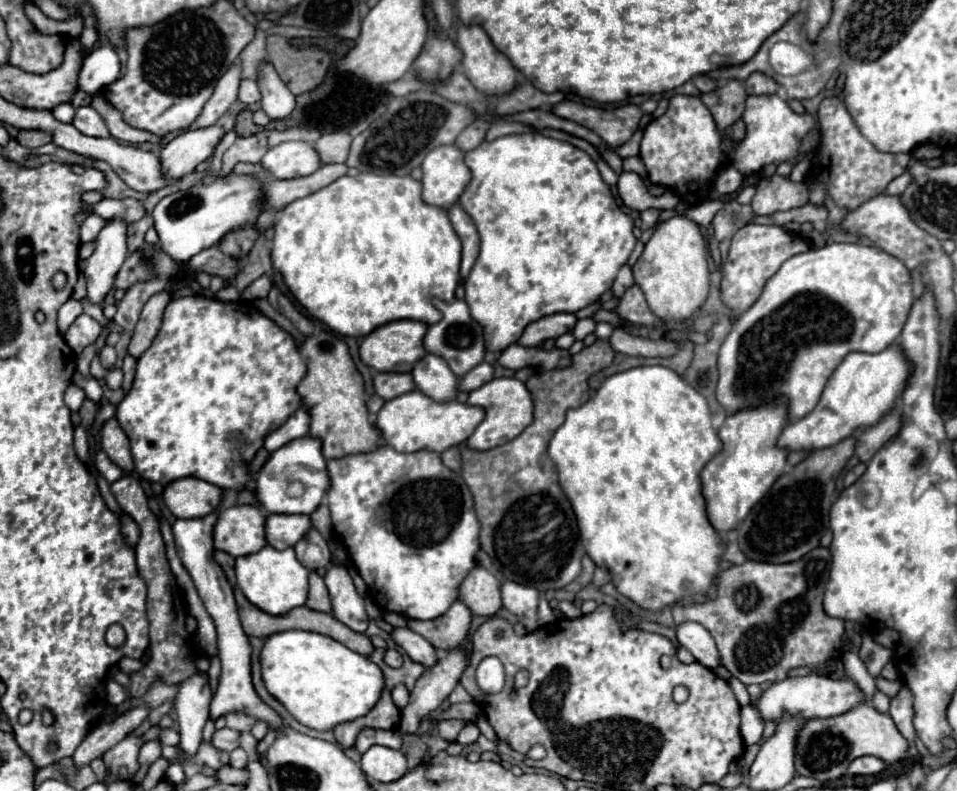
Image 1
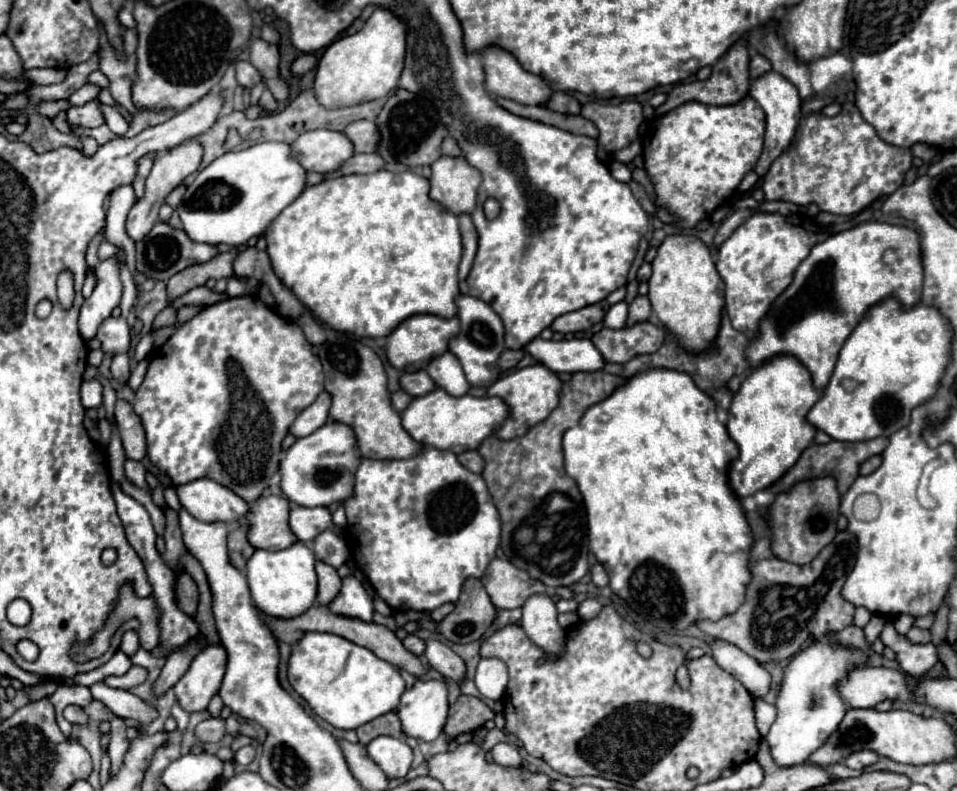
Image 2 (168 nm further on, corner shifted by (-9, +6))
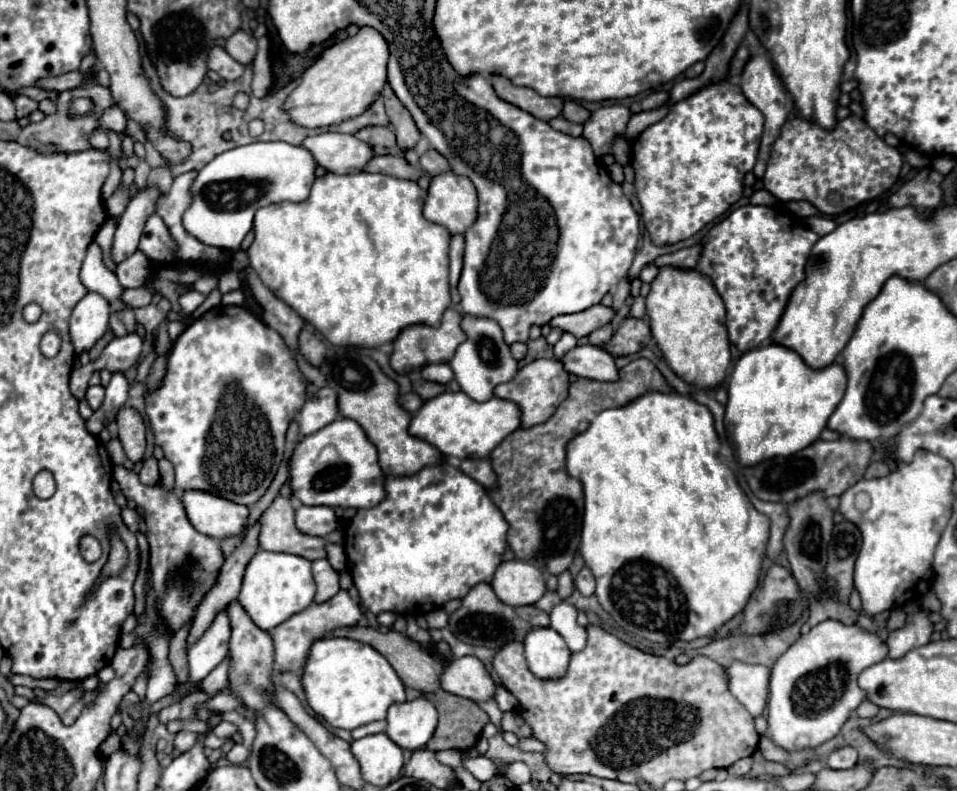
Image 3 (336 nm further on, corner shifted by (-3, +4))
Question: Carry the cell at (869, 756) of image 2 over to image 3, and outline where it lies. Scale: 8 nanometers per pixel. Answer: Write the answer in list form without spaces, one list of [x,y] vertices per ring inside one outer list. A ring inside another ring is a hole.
[[[842,747],[828,757],[830,769],[852,769],[858,763],[858,753],[852,747]]]

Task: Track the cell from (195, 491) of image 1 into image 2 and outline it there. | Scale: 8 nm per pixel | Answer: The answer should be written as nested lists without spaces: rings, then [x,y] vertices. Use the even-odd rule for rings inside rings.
[[[196,479],[180,485],[176,491],[182,507],[204,523],[236,523],[250,509],[242,497],[212,479]]]

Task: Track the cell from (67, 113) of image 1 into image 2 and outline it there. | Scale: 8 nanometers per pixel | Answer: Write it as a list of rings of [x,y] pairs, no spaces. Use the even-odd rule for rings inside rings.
[[[42,101],[42,103],[38,103],[34,109],[36,109],[38,113],[42,113],[42,115],[54,119],[60,109],[68,109],[68,107],[70,107],[68,101]]]

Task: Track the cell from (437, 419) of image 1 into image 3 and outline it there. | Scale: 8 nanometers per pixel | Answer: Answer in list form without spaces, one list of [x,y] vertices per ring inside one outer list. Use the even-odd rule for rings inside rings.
[[[444,391],[428,401],[412,415],[408,433],[424,439],[426,443],[434,445],[444,457],[450,459],[484,459],[490,455],[492,447],[500,443],[506,435],[516,431],[520,425],[520,411],[512,401],[492,397],[484,403],[478,403],[464,395],[462,391]]]

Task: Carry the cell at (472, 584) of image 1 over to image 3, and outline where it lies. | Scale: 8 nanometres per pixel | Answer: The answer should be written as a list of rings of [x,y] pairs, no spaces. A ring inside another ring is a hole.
[[[518,559],[500,563],[490,585],[504,605],[534,605],[546,593],[542,571]]]

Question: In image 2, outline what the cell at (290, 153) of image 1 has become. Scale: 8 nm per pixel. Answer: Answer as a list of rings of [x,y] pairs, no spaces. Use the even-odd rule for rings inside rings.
[[[316,129],[300,135],[292,143],[292,151],[306,171],[332,173],[354,155],[354,145],[340,131]]]

